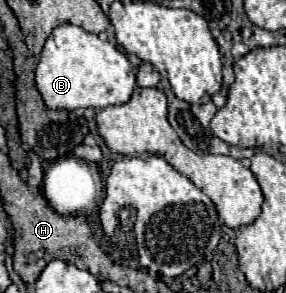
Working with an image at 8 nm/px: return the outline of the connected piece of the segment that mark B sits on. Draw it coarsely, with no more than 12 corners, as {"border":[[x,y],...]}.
{"border":[[77,25],[45,41],[35,83],[49,109],[123,105],[135,71]]}

